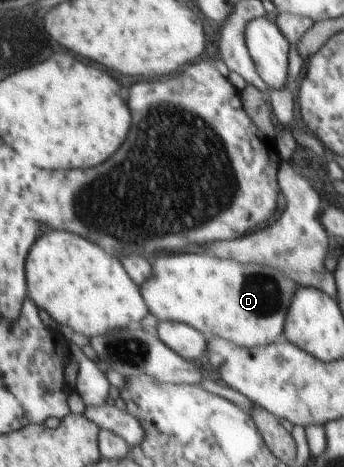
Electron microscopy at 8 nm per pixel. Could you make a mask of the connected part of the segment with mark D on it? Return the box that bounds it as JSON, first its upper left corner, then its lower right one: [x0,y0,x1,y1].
[139,252,298,347]

